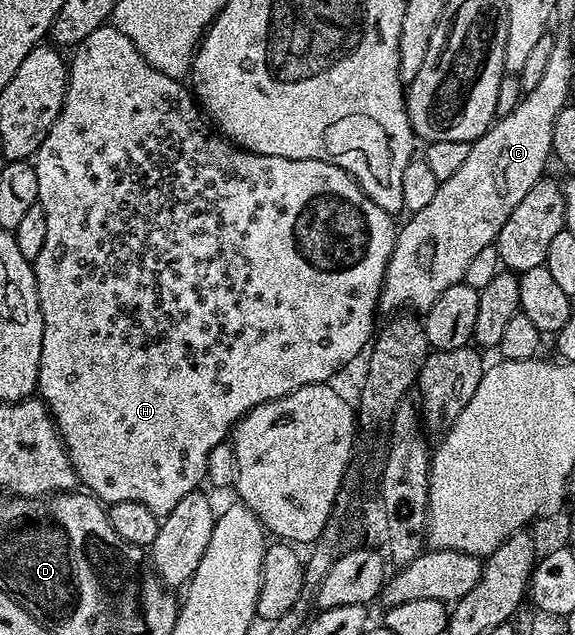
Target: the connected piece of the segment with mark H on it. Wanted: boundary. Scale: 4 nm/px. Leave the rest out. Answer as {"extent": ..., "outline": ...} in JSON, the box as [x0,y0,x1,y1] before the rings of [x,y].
{"extent":[32,22,395,518],"outline":[[[107,22],[101,24],[96,30],[92,30],[92,34],[88,34],[88,38],[84,38],[84,42],[76,45],[72,55],[74,57],[69,57],[68,60],[66,93],[64,94],[62,109],[52,126],[52,130],[48,130],[44,142],[38,148],[32,160],[36,170],[36,182],[38,183],[38,203],[41,204],[44,214],[48,218],[48,234],[44,238],[44,246],[40,249],[38,257],[32,261],[38,301],[42,311],[42,325],[44,326],[36,392],[42,403],[49,408],[50,415],[54,417],[54,424],[58,428],[58,433],[62,435],[62,442],[66,446],[67,454],[70,455],[70,461],[81,487],[87,493],[97,496],[103,505],[109,506],[120,502],[140,502],[144,506],[148,506],[148,510],[152,510],[152,514],[156,514],[161,518],[172,511],[176,506],[176,502],[180,502],[188,493],[195,491],[201,485],[198,483],[203,483],[206,480],[206,463],[208,462],[208,454],[212,454],[212,446],[223,443],[233,433],[234,425],[237,424],[240,417],[245,416],[247,412],[264,402],[272,402],[292,390],[300,390],[300,386],[324,384],[333,381],[335,379],[333,376],[345,364],[352,363],[362,351],[362,355],[367,351],[368,345],[376,332],[374,311],[377,313],[380,308],[384,274],[388,266],[388,258],[394,249],[395,217],[391,213],[385,212],[380,206],[376,206],[376,202],[372,202],[372,198],[368,198],[368,194],[364,194],[364,190],[350,177],[349,172],[345,172],[340,166],[320,162],[319,160],[293,160],[292,158],[280,158],[279,156],[261,156],[255,152],[248,152],[245,148],[239,148],[231,141],[223,138],[204,119],[191,89],[181,79],[164,74],[152,67],[138,53],[133,42],[124,34],[120,34],[120,30],[115,28],[113,23]]]}

